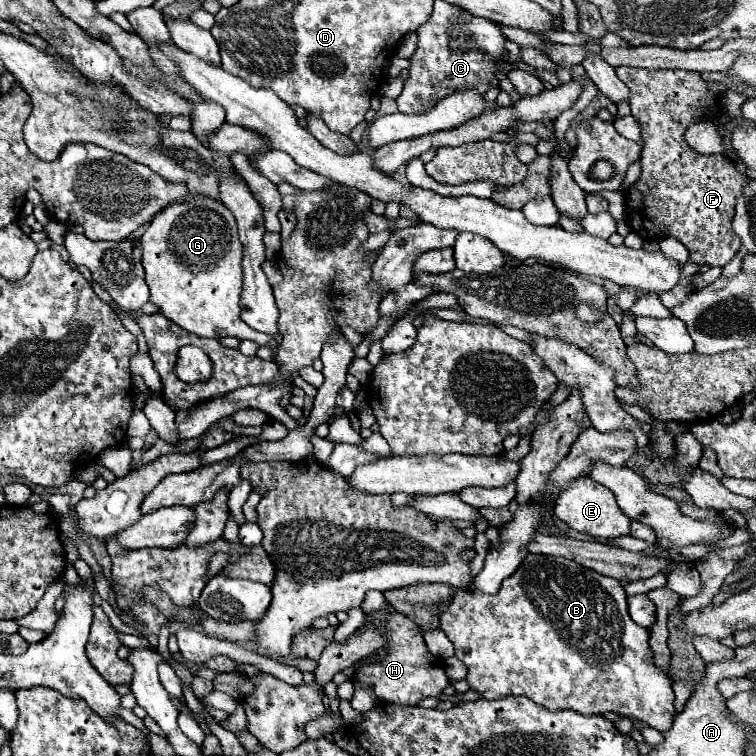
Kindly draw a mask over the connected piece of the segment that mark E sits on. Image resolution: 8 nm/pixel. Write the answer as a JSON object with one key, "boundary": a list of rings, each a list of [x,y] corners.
{"boundary":[[[590,476],[574,480],[570,484],[570,488],[558,496],[554,514],[564,524],[568,524],[568,528],[574,528],[574,530],[584,532],[594,538],[616,538],[616,536],[630,534],[630,518],[624,516],[622,510],[618,508],[614,494],[608,488],[604,488],[602,484],[594,482]]]}

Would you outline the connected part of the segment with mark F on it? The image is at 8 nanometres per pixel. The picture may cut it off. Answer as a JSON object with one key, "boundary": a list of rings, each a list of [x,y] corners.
{"boundary":[[[622,66],[622,68],[616,68],[616,74],[618,78],[630,88],[630,108],[632,108],[632,116],[634,120],[640,124],[642,128],[642,158],[640,158],[640,166],[642,166],[642,172],[640,172],[640,178],[636,180],[636,184],[632,188],[626,190],[626,220],[628,220],[628,226],[632,228],[632,232],[636,232],[642,240],[662,240],[666,236],[672,236],[676,240],[680,240],[688,252],[690,252],[690,262],[696,262],[696,264],[708,264],[708,266],[724,266],[726,262],[732,260],[732,256],[740,250],[740,238],[736,238],[734,230],[732,230],[732,218],[734,218],[734,208],[736,208],[736,200],[738,196],[742,194],[742,188],[746,186],[746,178],[742,174],[738,174],[734,162],[726,156],[702,156],[698,154],[696,150],[692,150],[686,140],[684,140],[684,132],[688,126],[696,124],[696,122],[702,122],[702,120],[712,120],[720,114],[720,100],[718,96],[714,96],[710,90],[708,90],[708,84],[702,80],[702,76],[698,72],[682,72],[682,70],[644,70],[644,68],[628,68],[628,66]]]}

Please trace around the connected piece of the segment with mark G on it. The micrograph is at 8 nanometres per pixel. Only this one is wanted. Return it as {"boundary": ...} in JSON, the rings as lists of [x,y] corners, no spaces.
{"boundary":[[[196,196],[192,202],[172,204],[156,214],[150,222],[150,228],[140,238],[142,246],[142,264],[146,270],[146,284],[150,286],[150,304],[158,306],[158,312],[180,328],[204,336],[204,338],[222,338],[234,336],[238,340],[254,340],[264,346],[272,342],[272,336],[260,334],[248,328],[240,320],[240,290],[242,290],[242,246],[238,240],[236,220],[232,212],[218,200],[208,196]]]}

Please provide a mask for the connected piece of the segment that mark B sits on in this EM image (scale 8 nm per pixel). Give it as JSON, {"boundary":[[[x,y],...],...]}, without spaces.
{"boundary":[[[530,554],[520,566],[518,570],[506,578],[500,586],[500,590],[492,596],[482,594],[478,590],[456,590],[452,604],[448,606],[446,612],[442,612],[440,616],[440,630],[448,636],[448,640],[454,644],[456,648],[456,658],[460,658],[466,668],[466,682],[470,686],[470,690],[482,694],[482,698],[486,700],[498,700],[502,696],[514,694],[514,696],[526,696],[530,700],[534,700],[540,706],[546,706],[550,710],[576,710],[580,714],[592,716],[592,714],[606,714],[606,712],[616,712],[620,716],[632,716],[636,720],[642,720],[644,724],[656,728],[658,732],[666,732],[672,728],[672,720],[676,716],[676,708],[674,708],[674,690],[672,690],[672,680],[658,668],[652,664],[652,650],[650,650],[650,632],[638,624],[634,624],[634,620],[628,614],[628,604],[626,604],[626,592],[620,580],[610,578],[610,576],[602,576],[590,568],[580,566],[574,560],[568,558],[556,558],[556,556],[538,556],[538,554]]]}

